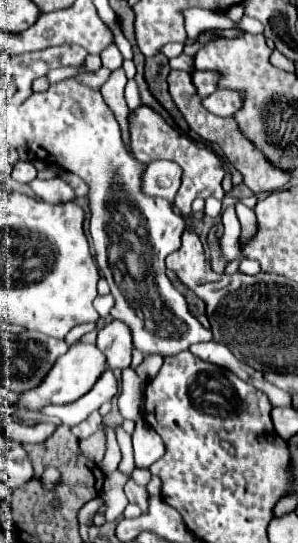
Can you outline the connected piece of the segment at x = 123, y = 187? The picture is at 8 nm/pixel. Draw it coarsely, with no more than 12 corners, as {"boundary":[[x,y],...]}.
{"boundary":[[75,78],[17,114],[27,148],[89,184],[91,238],[143,354],[211,330],[165,276],[183,216],[141,192],[99,90]]}

